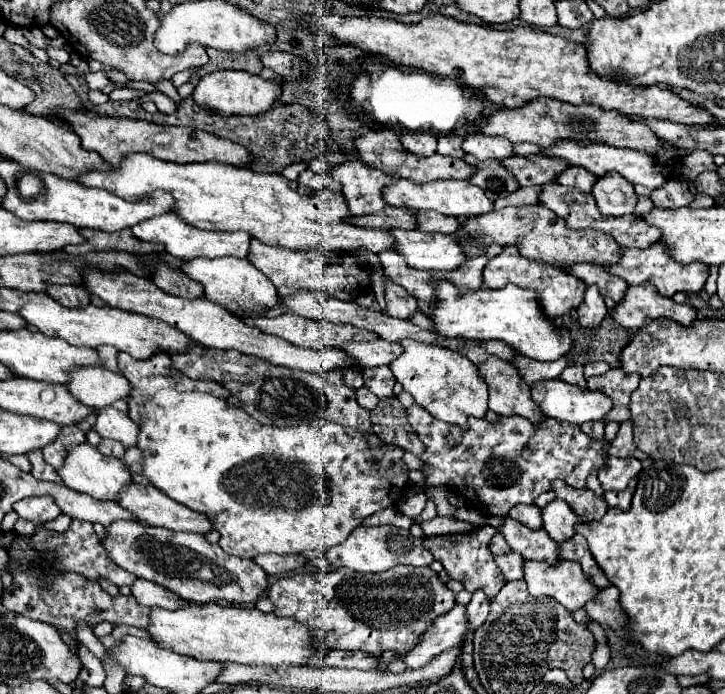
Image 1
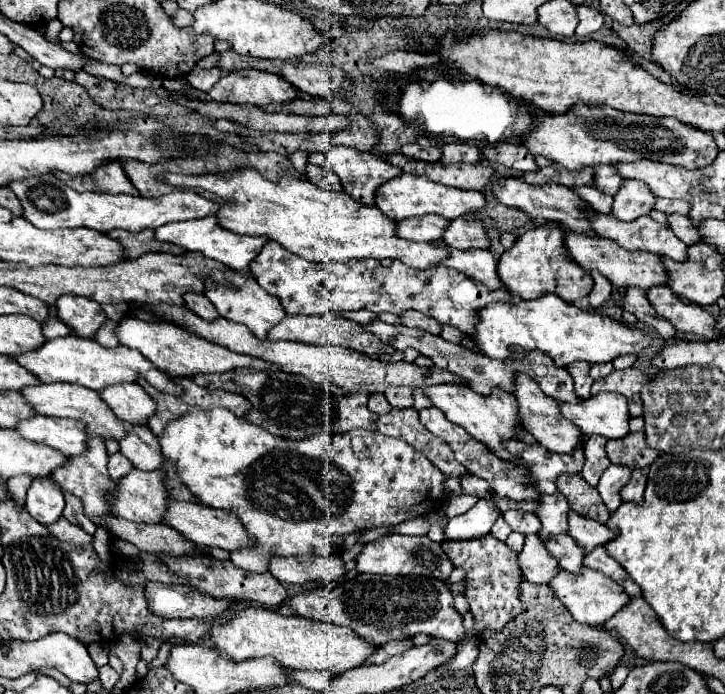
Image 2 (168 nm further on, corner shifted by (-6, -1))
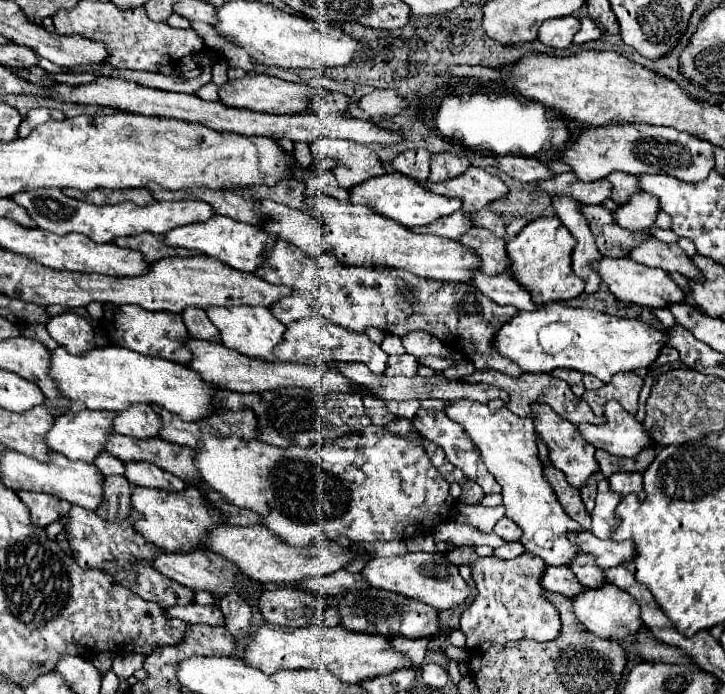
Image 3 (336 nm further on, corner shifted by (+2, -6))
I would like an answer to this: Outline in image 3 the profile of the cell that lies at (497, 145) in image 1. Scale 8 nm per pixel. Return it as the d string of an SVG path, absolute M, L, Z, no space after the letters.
M497 156L497 168L519 182L539 182L555 176L547 164L525 156Z

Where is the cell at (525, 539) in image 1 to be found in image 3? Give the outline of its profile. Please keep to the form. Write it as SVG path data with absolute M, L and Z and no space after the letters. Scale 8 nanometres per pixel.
M583 554L577 556L577 560L573 560L571 570L575 572L577 580L585 586L585 588L601 588L601 584L605 584L605 570L599 568L593 560L593 556Z

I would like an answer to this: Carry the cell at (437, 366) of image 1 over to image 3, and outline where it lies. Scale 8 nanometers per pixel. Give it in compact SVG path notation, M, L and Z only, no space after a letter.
M471 400L451 402L445 408L445 414L465 428L473 444L479 448L487 470L503 486L503 506L507 508L507 518L521 526L521 544L525 550L543 558L549 566L571 566L575 554L579 554L581 548L571 544L567 534L579 532L583 528L565 514L551 484L543 476L543 464L537 458L537 436L533 420L515 416L507 408L491 412L485 404Z

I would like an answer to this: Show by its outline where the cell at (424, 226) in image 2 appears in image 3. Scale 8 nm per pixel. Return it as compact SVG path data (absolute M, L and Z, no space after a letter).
M455 212L455 214L449 214L449 216L443 216L439 220L435 220L433 224L427 224L427 226L419 226L419 228L413 228L415 232L421 232L421 234L437 234L437 236L445 236L445 238L461 238L469 228L473 228L473 222L471 218L463 216L463 212Z

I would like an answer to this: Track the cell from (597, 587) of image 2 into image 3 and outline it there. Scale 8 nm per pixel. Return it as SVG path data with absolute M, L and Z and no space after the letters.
M605 584L599 590L585 590L581 596L575 596L573 608L575 608L577 620L589 632L593 632L595 636L607 638L607 640L623 640L627 636L637 634L643 626L639 604L633 600L633 596L629 596L629 592L625 592L613 584Z

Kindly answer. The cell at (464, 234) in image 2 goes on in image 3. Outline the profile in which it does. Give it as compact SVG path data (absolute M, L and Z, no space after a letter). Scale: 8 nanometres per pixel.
M473 226L465 236L461 236L459 242L477 250L477 254L483 260L483 266L481 266L483 274L499 276L499 274L509 272L509 258L507 258L503 238L497 238L495 234L491 234L485 228Z

